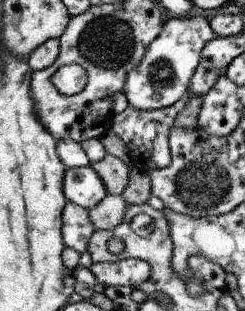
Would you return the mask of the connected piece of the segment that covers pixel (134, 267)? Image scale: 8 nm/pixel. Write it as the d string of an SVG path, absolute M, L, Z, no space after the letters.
M129 258L115 263L95 263L90 267L97 283L104 286L124 287L127 291L139 288L153 273L145 260Z

